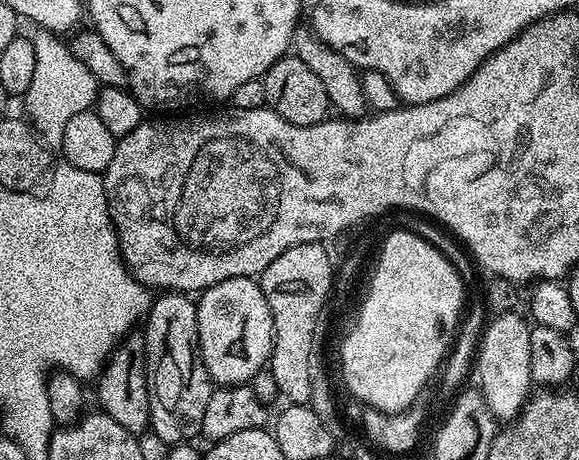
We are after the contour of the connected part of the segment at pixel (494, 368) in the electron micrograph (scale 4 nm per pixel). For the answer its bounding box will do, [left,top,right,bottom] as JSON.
[473,312,533,423]

